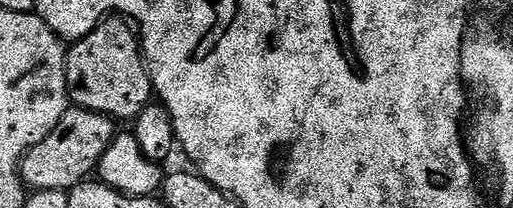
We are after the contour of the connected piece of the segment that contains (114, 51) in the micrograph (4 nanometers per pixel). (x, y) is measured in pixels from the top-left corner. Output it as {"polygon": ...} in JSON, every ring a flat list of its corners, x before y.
{"polygon":[[121,18,102,19,97,27,80,37,66,51,65,77,67,78,69,99,76,107,98,112,114,122,136,120,137,115,149,105,155,96,153,83,149,81,149,71,145,68,145,57,141,54,141,42,138,33]]}

